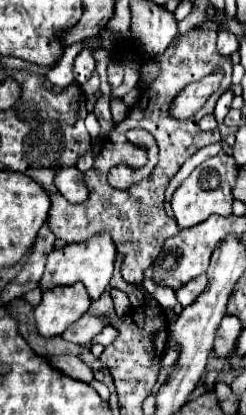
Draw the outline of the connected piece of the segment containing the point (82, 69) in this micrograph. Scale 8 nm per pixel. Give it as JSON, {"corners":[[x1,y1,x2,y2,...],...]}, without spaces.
{"corners":[[87,47,83,49,77,59,75,59,75,65,73,65,73,73,75,73,75,81,79,85,83,85,95,71,95,59,93,59,93,51]]}

